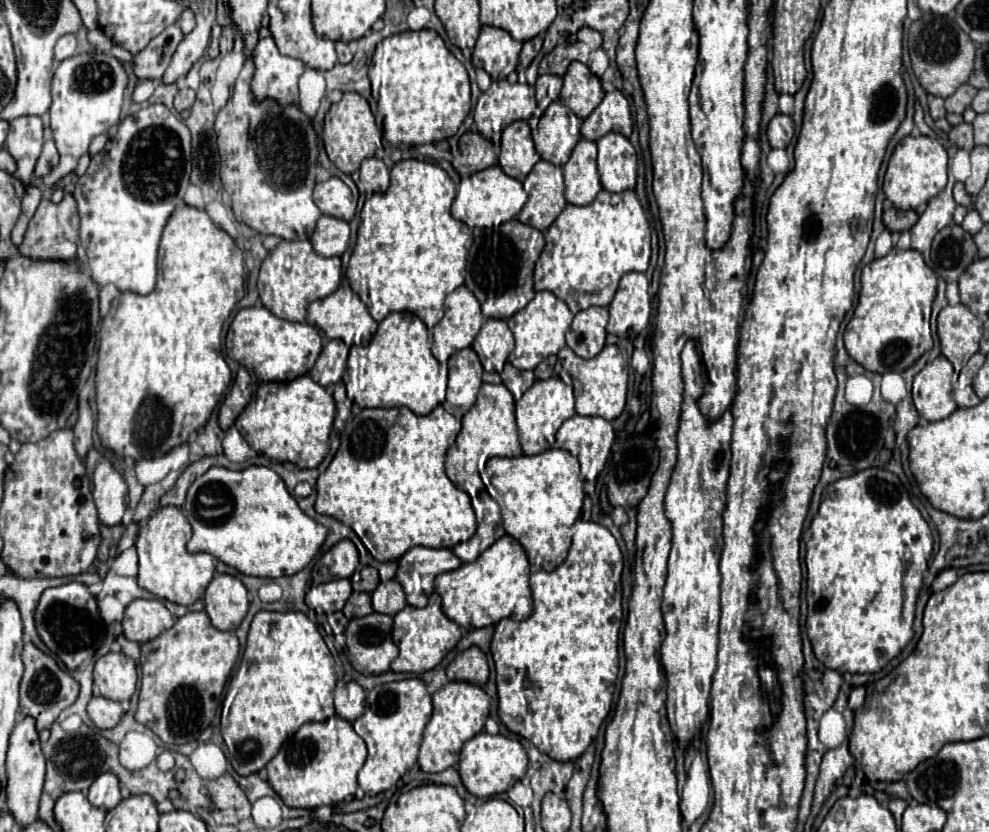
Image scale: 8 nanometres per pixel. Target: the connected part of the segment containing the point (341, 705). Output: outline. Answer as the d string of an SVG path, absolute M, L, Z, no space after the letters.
M357 682L339 684L335 690L334 708L347 722L355 722L365 712L365 690Z

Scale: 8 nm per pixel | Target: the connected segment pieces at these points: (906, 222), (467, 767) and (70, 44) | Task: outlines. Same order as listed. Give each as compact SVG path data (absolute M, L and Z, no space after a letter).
M889 208L883 212L883 224L893 232L903 232L909 230L917 222L917 212L915 210L901 210L901 208Z
M479 732L463 744L459 758L459 776L473 796L491 798L495 794L507 792L517 780L521 780L527 772L527 764L527 752L517 740L509 740L501 734L491 736L487 732Z
M65 34L63 38L57 40L55 44L55 60L57 62L63 62L67 58L71 58L77 50L77 40L75 40L75 34Z

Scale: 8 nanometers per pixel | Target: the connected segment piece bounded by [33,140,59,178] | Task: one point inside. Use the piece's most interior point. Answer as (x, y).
(49, 158)

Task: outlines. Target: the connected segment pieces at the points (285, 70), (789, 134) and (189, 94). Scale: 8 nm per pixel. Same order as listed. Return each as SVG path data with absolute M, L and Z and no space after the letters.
M271 36L257 42L251 60L255 64L251 92L257 102L273 100L279 106L299 104L297 82L309 66L297 58L279 54Z
M775 114L767 126L767 138L771 148L785 148L793 138L793 120L787 114Z
M179 90L177 96L175 96L175 110L177 112L183 112L183 110L189 110L195 102L195 92L193 90Z

